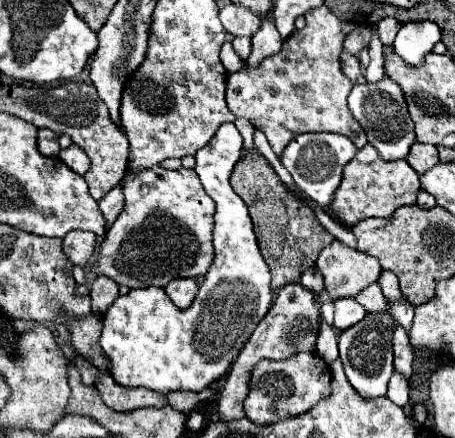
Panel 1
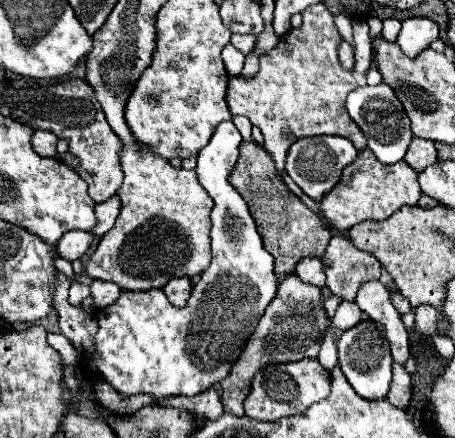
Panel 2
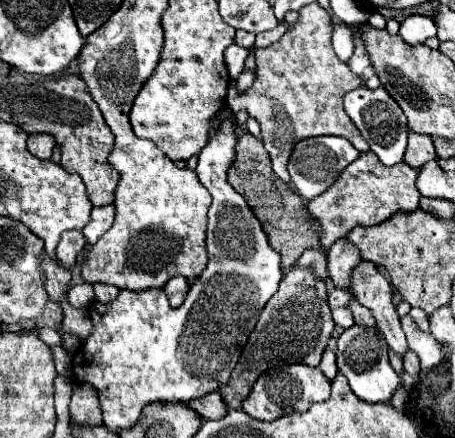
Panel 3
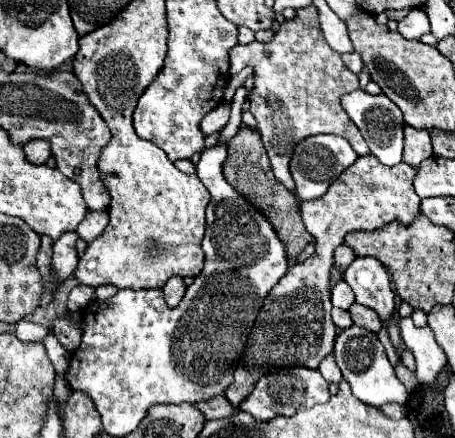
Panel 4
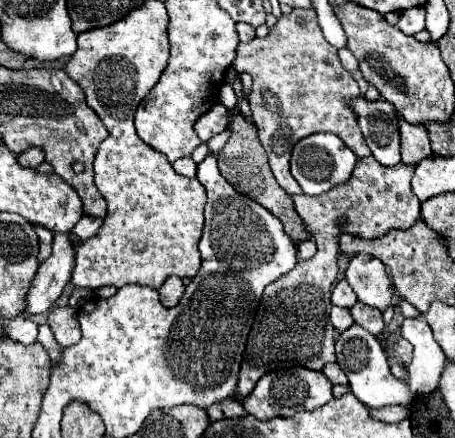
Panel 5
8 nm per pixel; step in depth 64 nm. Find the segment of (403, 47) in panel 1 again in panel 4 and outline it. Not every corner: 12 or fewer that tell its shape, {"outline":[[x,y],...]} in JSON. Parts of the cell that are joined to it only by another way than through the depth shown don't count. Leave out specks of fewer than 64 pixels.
{"outline":[[420,8],[398,22],[398,32],[408,40],[428,34],[430,22]]}

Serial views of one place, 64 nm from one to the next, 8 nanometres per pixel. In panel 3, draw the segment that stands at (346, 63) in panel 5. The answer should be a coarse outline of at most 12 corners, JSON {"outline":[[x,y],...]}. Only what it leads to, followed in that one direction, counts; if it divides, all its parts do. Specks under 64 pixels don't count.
{"outline":[[356,44],[348,66],[358,76],[370,66],[364,44]]}

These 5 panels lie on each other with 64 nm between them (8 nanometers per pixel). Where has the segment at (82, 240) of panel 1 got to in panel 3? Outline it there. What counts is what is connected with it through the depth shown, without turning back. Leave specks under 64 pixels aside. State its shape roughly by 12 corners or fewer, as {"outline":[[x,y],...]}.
{"outline":[[64,232],[56,258],[66,270],[74,268],[84,248],[82,232]]}

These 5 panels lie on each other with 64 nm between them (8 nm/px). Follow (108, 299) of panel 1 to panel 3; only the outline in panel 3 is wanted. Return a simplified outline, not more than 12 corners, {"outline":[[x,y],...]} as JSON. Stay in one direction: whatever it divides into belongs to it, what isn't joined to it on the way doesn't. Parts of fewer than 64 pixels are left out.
{"outline":[[94,284],[96,300],[108,304],[120,292],[110,284]]}

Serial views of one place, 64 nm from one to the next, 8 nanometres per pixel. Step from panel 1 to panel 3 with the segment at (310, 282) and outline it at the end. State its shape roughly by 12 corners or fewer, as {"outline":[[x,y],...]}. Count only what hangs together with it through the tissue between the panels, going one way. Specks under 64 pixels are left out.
{"outline":[[306,250],[298,266],[308,266],[326,280],[327,259],[320,250]]}

